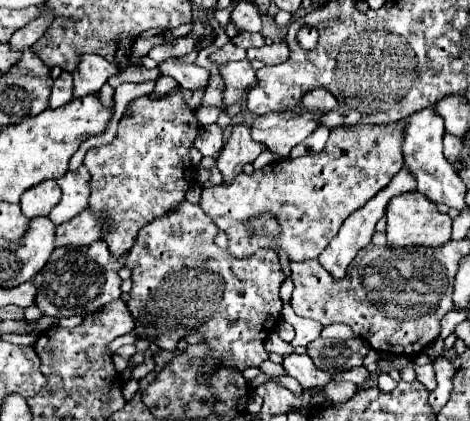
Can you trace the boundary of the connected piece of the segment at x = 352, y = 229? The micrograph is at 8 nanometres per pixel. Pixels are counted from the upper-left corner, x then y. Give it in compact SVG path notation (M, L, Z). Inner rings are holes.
M401 170L399 174L395 174L393 180L389 182L389 186L385 186L375 198L371 198L363 208L359 208L355 214L351 214L351 216L343 222L339 234L331 240L331 244L329 244L329 246L323 250L323 254L319 256L321 266L323 266L333 278L341 280L343 274L347 274L347 266L353 262L353 258L357 256L357 252L371 242L371 236L375 234L375 224L377 224L377 220L385 214L385 208L387 208L389 200L391 200L393 196L399 196L399 194L405 194L405 192L413 192L413 190L415 190L415 178L411 178L411 174L407 174L407 170Z

